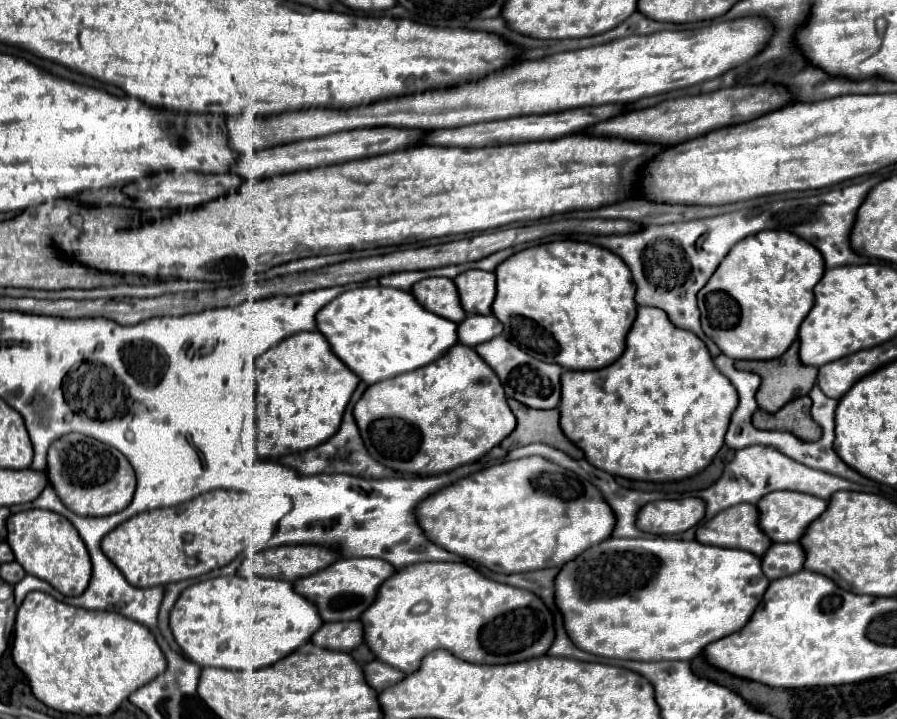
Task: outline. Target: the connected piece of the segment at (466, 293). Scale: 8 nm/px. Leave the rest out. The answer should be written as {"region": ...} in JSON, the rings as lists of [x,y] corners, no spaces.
{"region":[[[466,270],[454,278],[462,308],[468,314],[490,314],[496,296],[496,278],[486,270]]]}

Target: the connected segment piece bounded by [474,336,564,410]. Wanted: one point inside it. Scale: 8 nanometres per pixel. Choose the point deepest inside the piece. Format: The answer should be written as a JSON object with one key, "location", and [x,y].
{"location":[536,384]}

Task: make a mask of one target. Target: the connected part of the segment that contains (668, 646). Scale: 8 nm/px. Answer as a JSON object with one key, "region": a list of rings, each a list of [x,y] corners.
{"region":[[[608,538],[584,554],[580,554],[576,560],[562,566],[558,578],[556,578],[556,604],[564,614],[564,626],[572,642],[584,650],[592,652],[596,656],[606,658],[624,658],[624,660],[692,660],[704,648],[736,630],[742,630],[748,624],[748,618],[754,614],[756,606],[760,604],[760,598],[764,598],[764,590],[768,590],[770,580],[762,572],[760,558],[746,550],[732,550],[732,548],[718,548],[718,546],[706,546],[696,540],[676,540],[676,538]]]}

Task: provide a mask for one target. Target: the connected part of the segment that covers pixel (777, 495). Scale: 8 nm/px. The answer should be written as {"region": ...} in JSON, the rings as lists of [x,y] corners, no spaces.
{"region":[[[770,492],[758,502],[760,528],[772,542],[798,542],[828,502],[804,492]]]}

